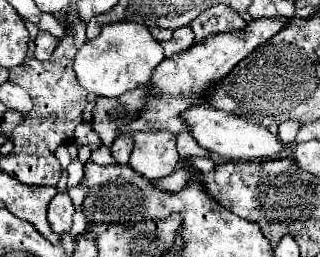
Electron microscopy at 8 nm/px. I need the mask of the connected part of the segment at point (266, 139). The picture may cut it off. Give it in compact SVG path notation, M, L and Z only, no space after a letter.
M192 106L182 114L182 120L186 122L192 138L202 148L220 154L228 160L268 160L268 158L276 158L284 148L280 140L268 132L268 128L250 124L244 118L238 118L224 110L214 110L210 106Z

